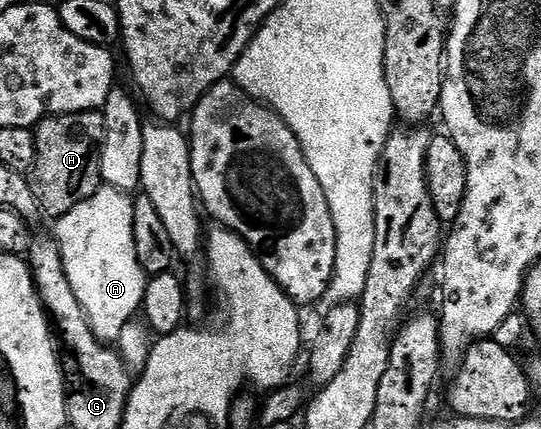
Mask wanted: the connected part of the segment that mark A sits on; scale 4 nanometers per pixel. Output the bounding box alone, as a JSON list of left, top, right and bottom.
[53,185,149,345]

